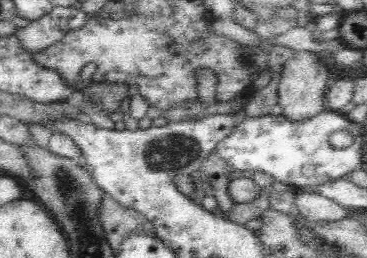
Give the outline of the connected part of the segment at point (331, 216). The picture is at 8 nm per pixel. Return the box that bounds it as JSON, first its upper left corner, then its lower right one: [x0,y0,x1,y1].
[296,193,350,224]

